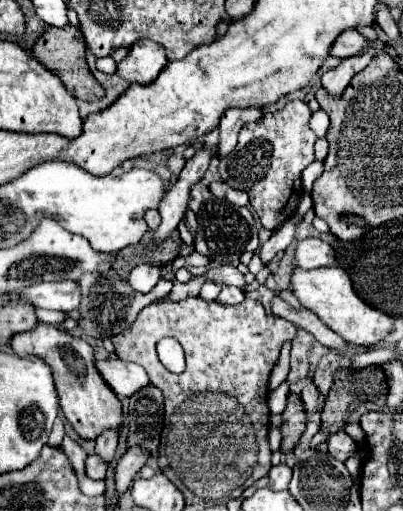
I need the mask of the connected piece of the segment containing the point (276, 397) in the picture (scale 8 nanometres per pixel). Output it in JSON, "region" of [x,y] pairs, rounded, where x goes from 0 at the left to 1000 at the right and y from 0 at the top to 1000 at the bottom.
{"region":[[[700,748],[700,751],[690,755],[690,763],[675,763],[675,767],[670,767],[665,798],[670,798],[675,810],[695,810],[695,806],[705,802],[710,775],[715,775],[715,748]]]}

